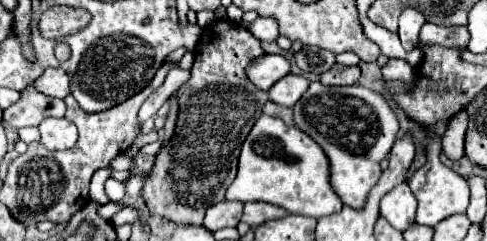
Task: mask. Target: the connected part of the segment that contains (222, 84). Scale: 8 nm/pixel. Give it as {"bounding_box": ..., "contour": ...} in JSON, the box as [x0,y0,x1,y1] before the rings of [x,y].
{"bounding_box":[143,19,269,225],"contour":[[[221,19],[203,29],[191,77],[177,91],[179,115],[175,133],[157,153],[143,185],[145,207],[151,215],[175,223],[201,225],[205,211],[225,197],[237,173],[241,145],[269,99],[267,91],[253,87],[243,71],[259,55],[263,55],[261,41],[235,21]]]}

